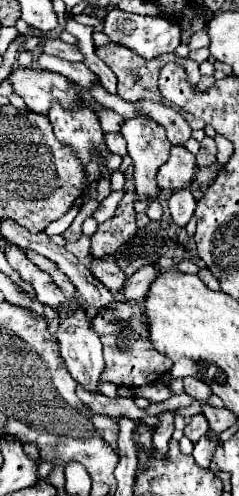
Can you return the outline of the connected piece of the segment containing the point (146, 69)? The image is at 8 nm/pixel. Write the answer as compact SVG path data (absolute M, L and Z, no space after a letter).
M108 43L106 47L96 49L96 55L116 73L116 77L118 77L118 95L120 95L124 101L150 99L150 101L160 101L160 103L162 103L164 97L162 97L162 93L160 93L160 89L158 89L158 77L160 77L162 65L166 65L166 63L178 63L178 65L182 65L186 70L190 84L193 86L198 85L198 81L200 81L201 78L198 63L194 63L189 57L176 57L174 53L170 53L170 55L160 55L160 57L152 59L152 61L146 61L146 59L142 59L140 55L136 55L134 51L130 51L130 49L124 47L124 45Z

